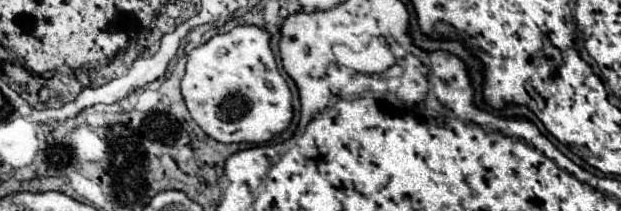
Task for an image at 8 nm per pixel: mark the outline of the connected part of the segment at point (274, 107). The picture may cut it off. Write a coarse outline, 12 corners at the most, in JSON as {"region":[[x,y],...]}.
{"region":[[238,25],[192,49],[182,95],[220,143],[292,121],[270,35]]}

